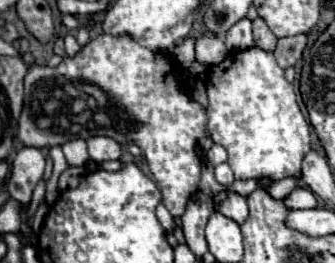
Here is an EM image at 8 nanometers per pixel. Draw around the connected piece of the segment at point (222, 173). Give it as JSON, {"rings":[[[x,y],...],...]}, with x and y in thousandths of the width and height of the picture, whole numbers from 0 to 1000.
{"rings":[[[657,620],[639,635],[639,665],[645,665],[645,688],[657,703],[693,703],[699,696],[699,658],[687,643],[681,620]]]}

